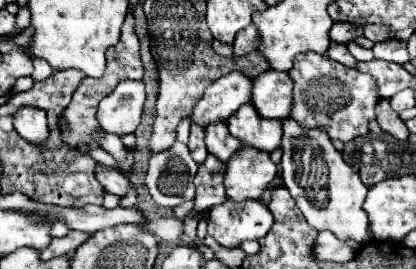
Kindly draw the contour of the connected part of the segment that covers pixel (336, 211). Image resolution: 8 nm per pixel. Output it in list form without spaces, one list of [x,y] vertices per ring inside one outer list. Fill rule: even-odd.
[[[291,117],[283,119],[283,139],[281,139],[283,159],[281,171],[285,187],[301,209],[303,217],[317,231],[329,229],[339,239],[353,239],[361,245],[369,243],[367,233],[367,213],[361,207],[367,195],[367,185],[361,183],[357,171],[349,167],[343,159],[343,153],[333,147],[331,137],[325,129],[305,129]]]

